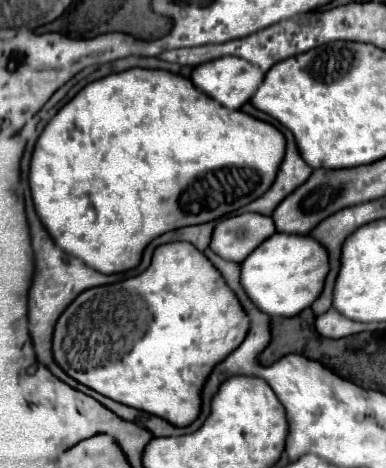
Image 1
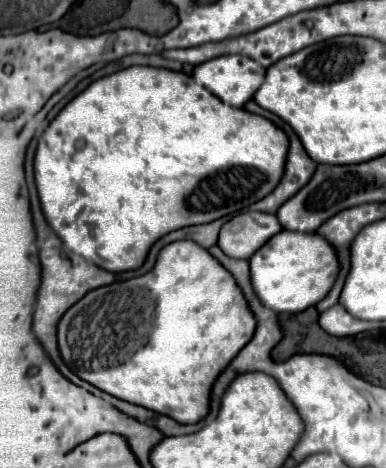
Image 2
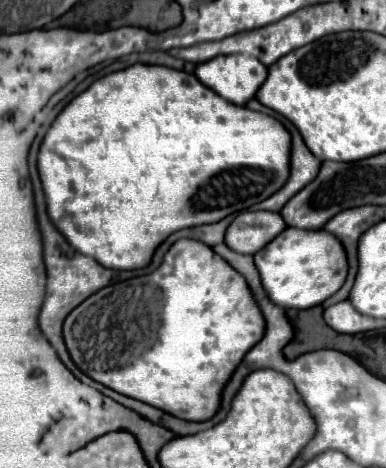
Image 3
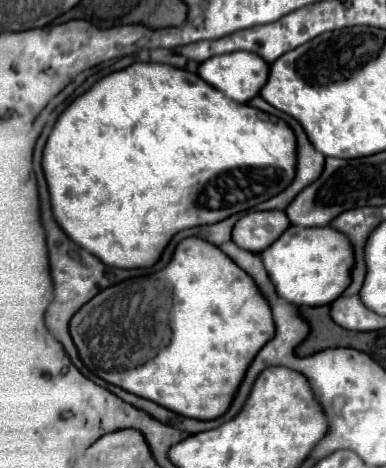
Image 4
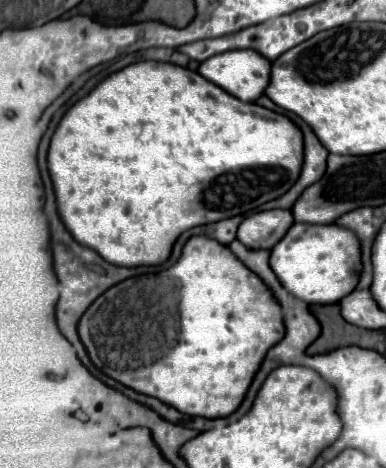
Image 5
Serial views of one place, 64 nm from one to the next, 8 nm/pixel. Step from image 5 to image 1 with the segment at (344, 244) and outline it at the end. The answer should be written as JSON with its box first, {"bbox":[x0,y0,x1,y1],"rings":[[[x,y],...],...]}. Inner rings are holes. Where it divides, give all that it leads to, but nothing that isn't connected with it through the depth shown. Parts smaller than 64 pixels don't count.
{"bbox":[242,232,330,316],"rings":[[[276,232],[242,262],[242,286],[252,302],[270,316],[296,316],[320,294],[330,270],[328,252],[318,240],[304,234]]]}

